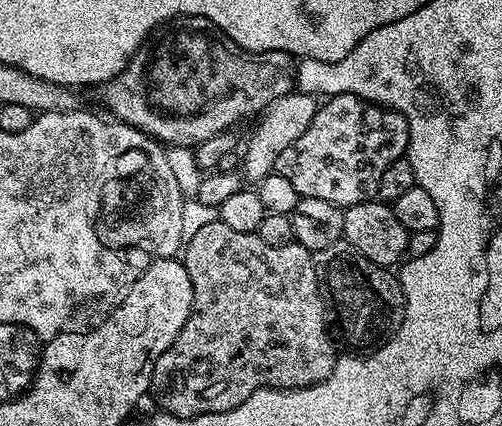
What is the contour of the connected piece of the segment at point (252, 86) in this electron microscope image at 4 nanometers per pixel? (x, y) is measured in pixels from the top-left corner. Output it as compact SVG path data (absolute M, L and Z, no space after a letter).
M178 16L155 29L130 58L128 65L113 80L108 80L102 85L99 89L100 100L108 107L107 115L115 118L119 123L129 124L131 128L144 132L147 136L152 137L154 140L159 140L165 146L192 148L195 145L206 142L206 138L214 138L223 132L233 131L237 127L235 124L240 124L243 120L250 119L249 121L251 121L253 118L259 117L264 109L270 106L270 102L274 102L274 98L282 98L288 92L293 91L296 83L296 66L297 61L289 52L248 52L242 46L238 46L218 26L214 26L214 22L210 22L201 16Z

